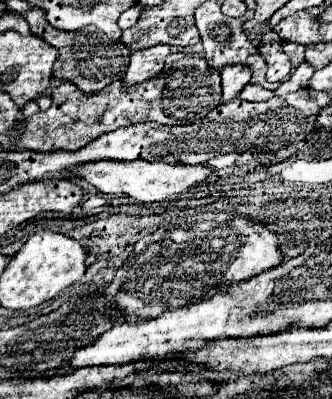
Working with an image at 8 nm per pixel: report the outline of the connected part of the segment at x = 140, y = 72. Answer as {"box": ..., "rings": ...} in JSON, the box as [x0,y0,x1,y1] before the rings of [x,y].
{"box":[125,45,171,83],"rings":[[[153,45],[147,49],[131,51],[131,63],[125,73],[125,83],[141,83],[157,75],[169,53],[171,51],[167,45]]]}

